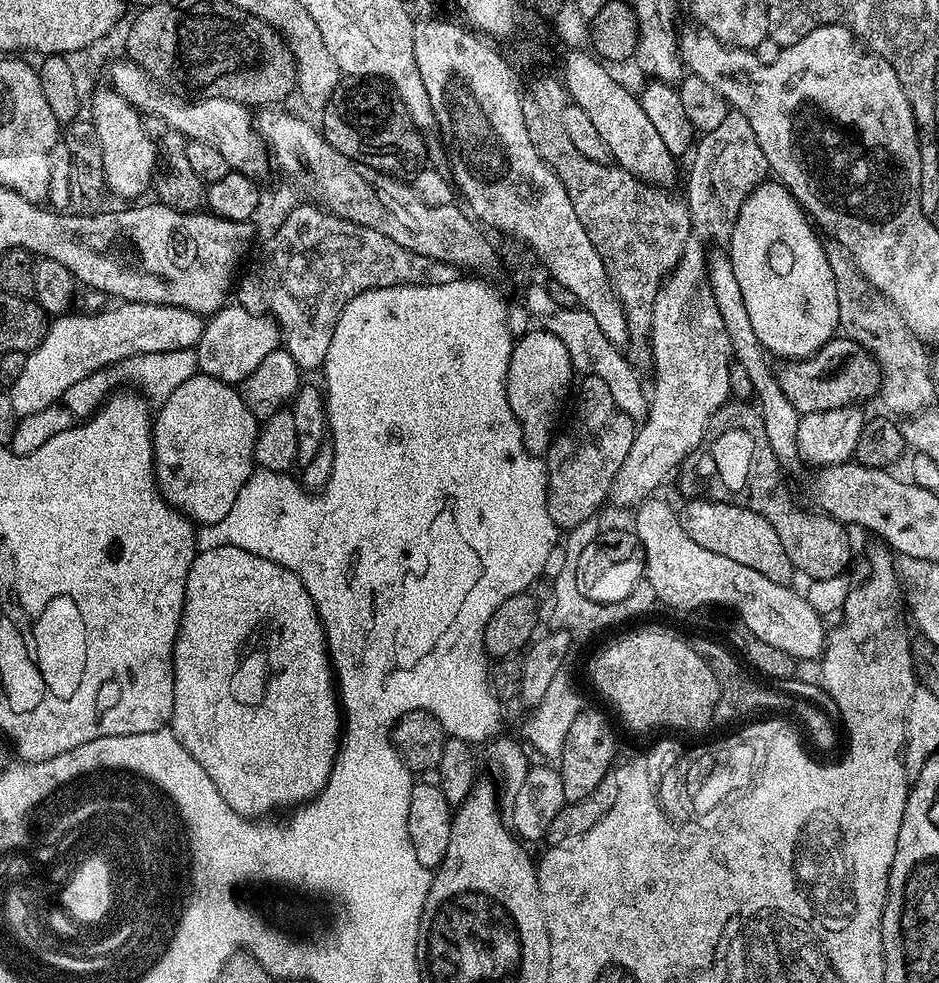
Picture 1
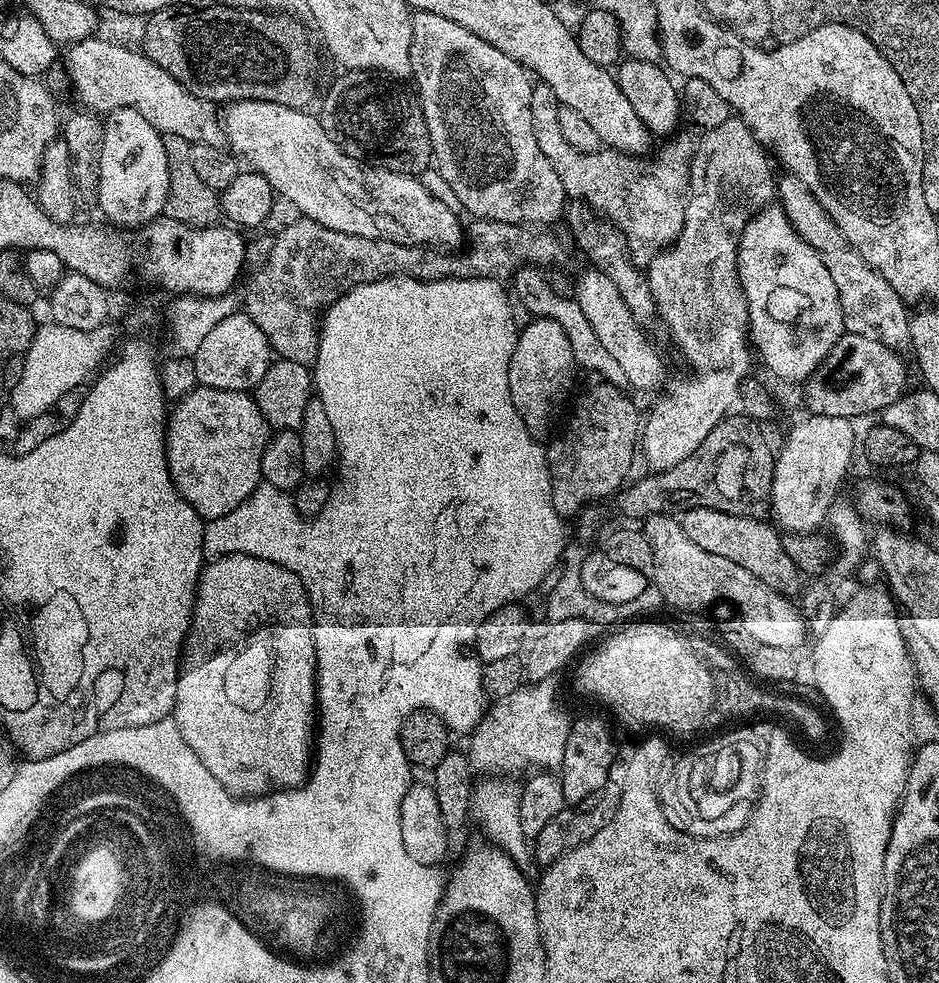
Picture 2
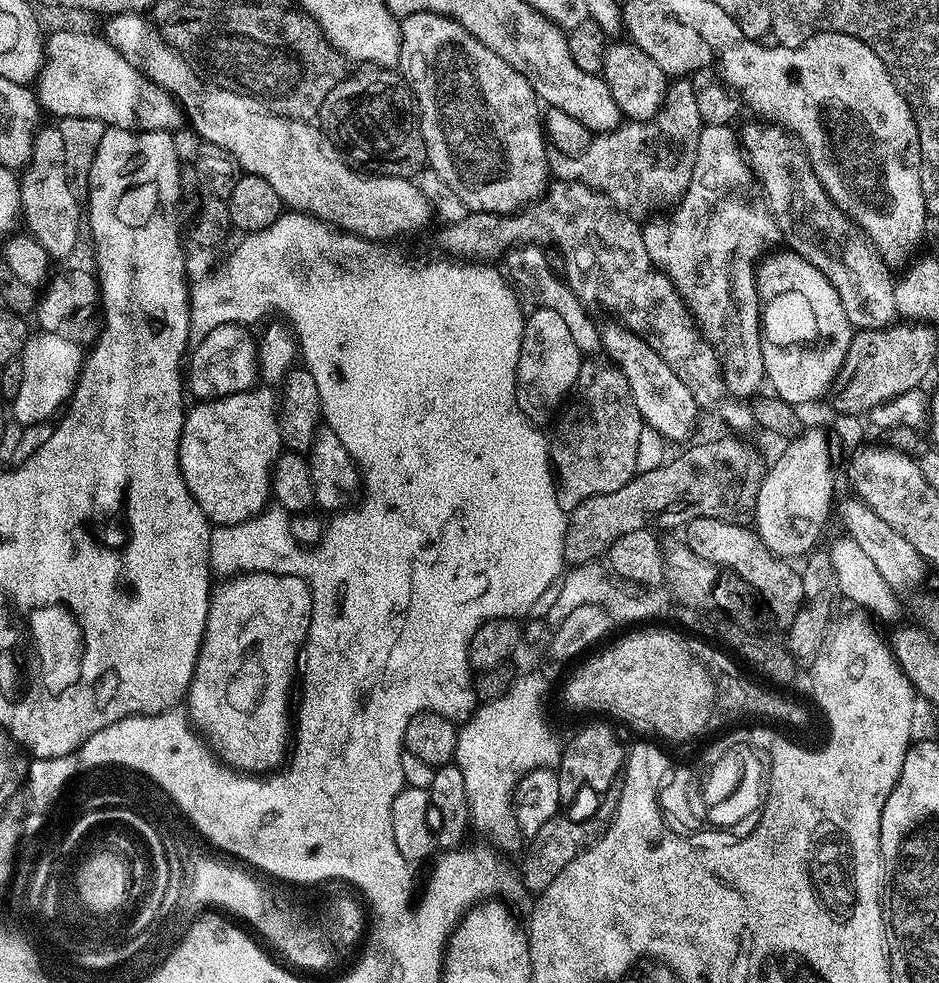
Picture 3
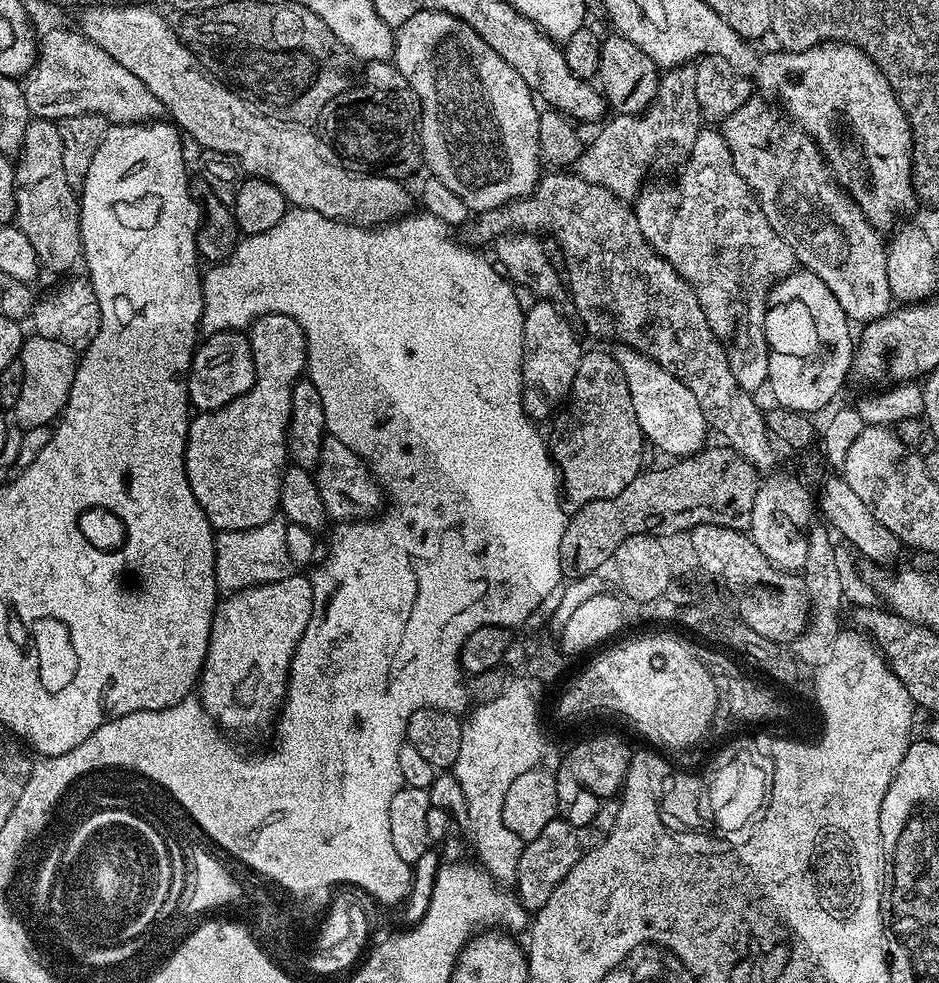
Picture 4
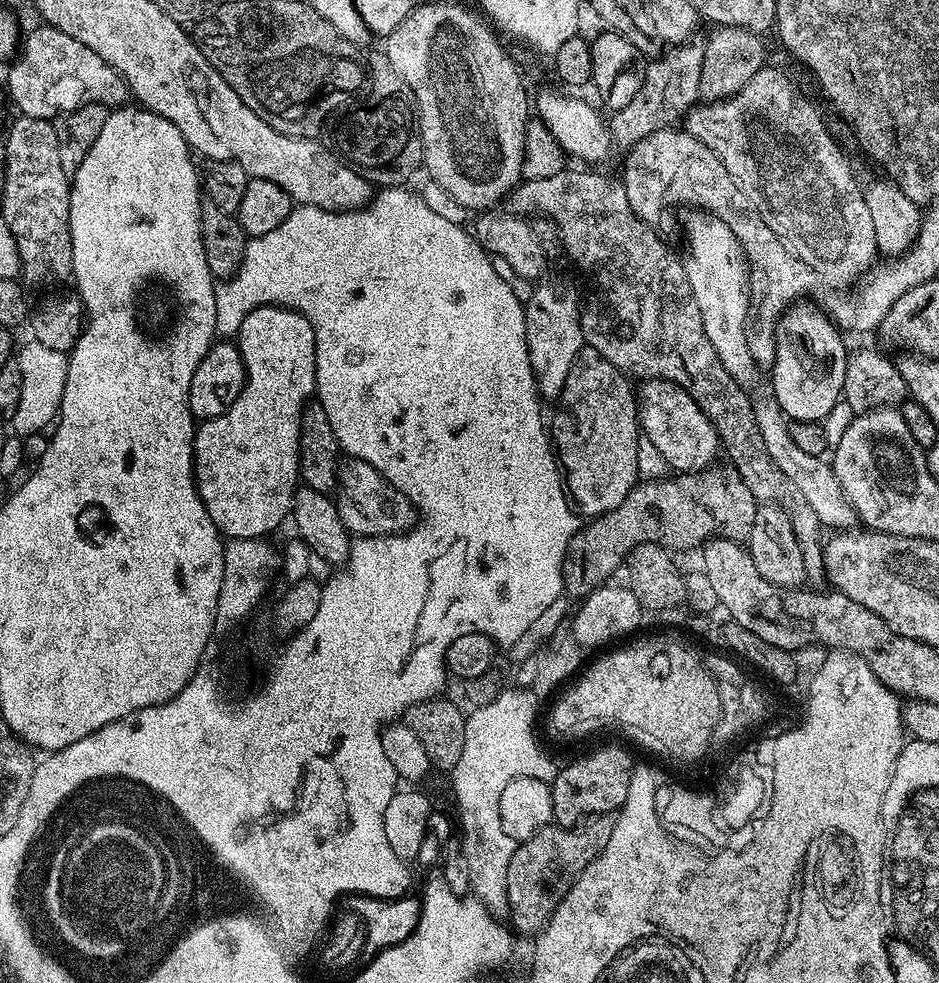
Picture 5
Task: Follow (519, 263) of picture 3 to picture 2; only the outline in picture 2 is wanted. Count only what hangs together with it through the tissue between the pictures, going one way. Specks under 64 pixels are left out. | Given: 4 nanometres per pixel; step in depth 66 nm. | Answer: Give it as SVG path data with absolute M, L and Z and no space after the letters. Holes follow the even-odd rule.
M539 267L519 268L515 276L511 277L510 288L514 296L514 291L516 291L515 299L518 304L518 299L520 299L520 304L529 312L527 314L529 317L558 322L558 326L562 326L562 330L570 342L570 350L574 350L574 358L581 369L597 372L595 374L597 377L606 379L611 384L623 385L625 383L622 366L618 366L617 360L602 347L602 341L598 338L598 334L594 334L594 329L586 319L586 314L582 314L582 306L578 306L575 298L563 297L557 295L557 292L553 292L545 273Z

